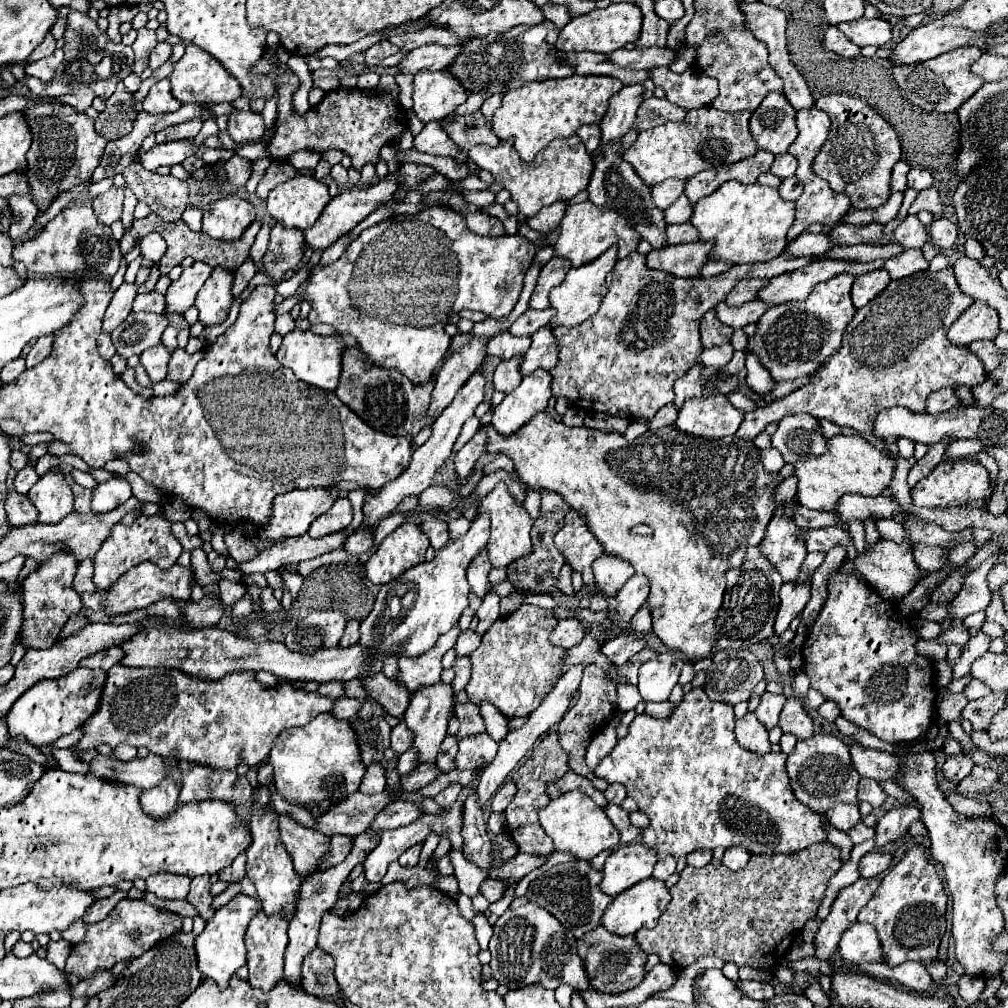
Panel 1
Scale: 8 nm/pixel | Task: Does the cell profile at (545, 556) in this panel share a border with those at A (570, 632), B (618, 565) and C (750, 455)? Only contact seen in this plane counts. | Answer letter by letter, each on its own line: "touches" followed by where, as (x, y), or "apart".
A: apart
B: apart
C: touches (558, 493)

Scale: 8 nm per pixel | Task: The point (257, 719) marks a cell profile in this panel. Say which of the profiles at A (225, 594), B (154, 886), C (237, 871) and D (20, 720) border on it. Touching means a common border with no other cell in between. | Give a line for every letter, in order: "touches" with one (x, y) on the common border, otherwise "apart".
A: apart
B: apart
C: apart
D: touches (98, 700)

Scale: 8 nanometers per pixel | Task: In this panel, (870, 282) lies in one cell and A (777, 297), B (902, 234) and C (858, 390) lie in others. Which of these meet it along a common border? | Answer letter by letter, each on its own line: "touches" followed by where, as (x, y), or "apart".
A: touches (869, 271)
B: apart
C: touches (874, 296)

